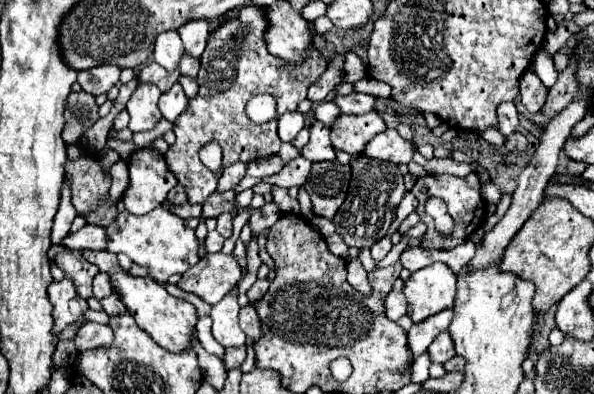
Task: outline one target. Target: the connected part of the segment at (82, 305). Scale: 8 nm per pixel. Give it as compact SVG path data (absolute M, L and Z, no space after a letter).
M64 278L62 282L52 282L48 288L48 298L54 306L54 336L60 338L62 330L70 324L82 324L88 302L78 296L74 282Z

